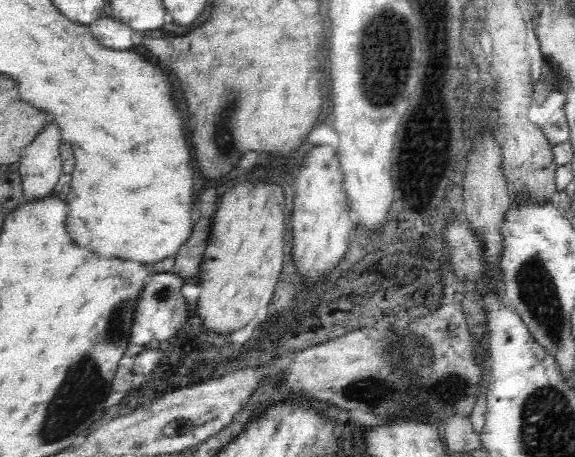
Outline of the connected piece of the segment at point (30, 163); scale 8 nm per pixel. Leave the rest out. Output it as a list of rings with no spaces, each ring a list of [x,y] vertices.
[[[47,125],[24,150],[16,172],[22,181],[25,202],[45,201],[53,196],[63,169],[62,142],[58,125]]]

